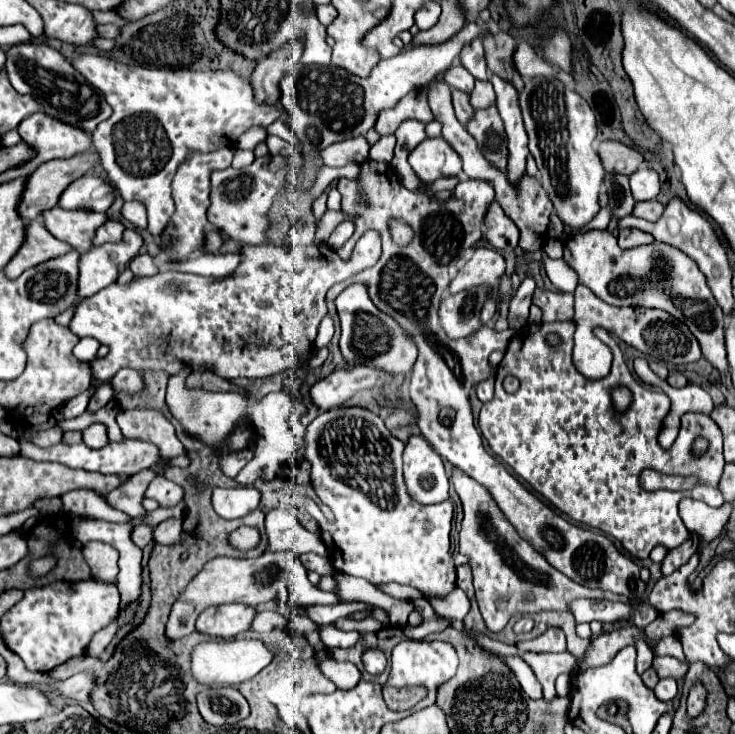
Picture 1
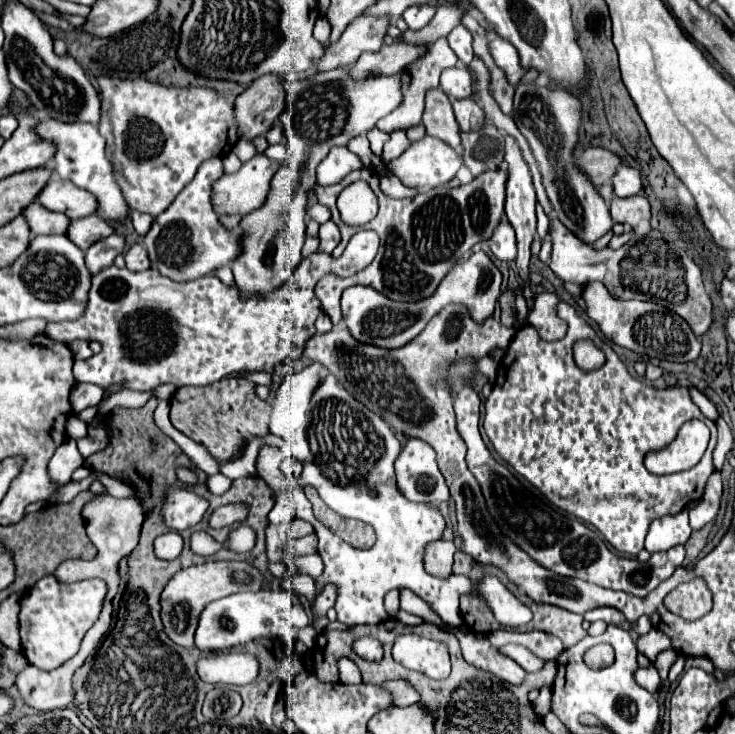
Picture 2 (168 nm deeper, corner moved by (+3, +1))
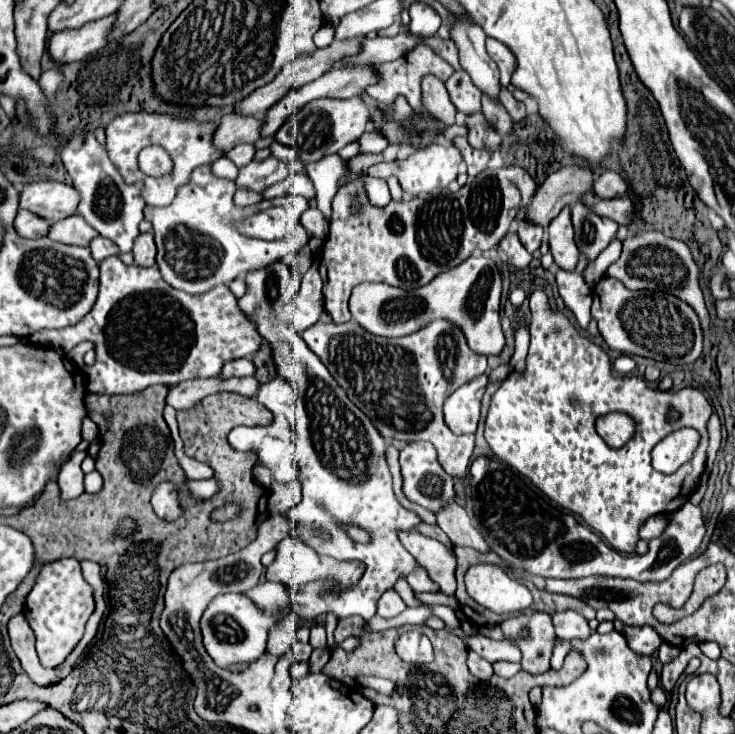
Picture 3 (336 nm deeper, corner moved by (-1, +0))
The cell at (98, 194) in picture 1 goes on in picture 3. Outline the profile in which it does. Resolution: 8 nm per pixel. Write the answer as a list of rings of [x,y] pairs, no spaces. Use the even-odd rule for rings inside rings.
[[[38,181],[24,185],[20,193],[20,207],[36,213],[50,223],[62,221],[78,213],[80,193],[66,183]]]

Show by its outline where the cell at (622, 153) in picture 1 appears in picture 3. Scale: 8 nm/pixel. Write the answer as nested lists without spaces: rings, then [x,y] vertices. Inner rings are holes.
[[[570,165],[554,171],[536,191],[530,207],[530,221],[536,225],[548,225],[566,205],[572,205],[582,199],[584,193],[592,191],[594,173],[590,167]]]

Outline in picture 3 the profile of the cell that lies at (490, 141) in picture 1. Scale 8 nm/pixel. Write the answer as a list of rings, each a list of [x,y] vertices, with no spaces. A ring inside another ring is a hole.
[[[456,137],[454,145],[460,149],[466,165],[468,165],[468,177],[476,177],[478,173],[482,173],[488,167],[488,161],[492,159],[492,151],[470,147],[466,137]]]

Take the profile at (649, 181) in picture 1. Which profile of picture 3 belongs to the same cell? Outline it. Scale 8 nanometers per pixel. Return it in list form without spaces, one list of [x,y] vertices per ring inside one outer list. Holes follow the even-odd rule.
[[[604,171],[596,181],[594,181],[594,193],[598,199],[614,199],[614,197],[624,197],[628,193],[628,181],[616,173],[616,171]]]

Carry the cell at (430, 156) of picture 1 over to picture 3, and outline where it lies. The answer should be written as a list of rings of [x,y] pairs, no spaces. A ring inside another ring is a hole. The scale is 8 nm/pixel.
[[[432,143],[432,145],[422,147],[422,149],[416,149],[412,155],[408,155],[402,161],[374,164],[368,169],[367,174],[384,180],[396,175],[400,185],[402,185],[403,199],[410,201],[415,199],[418,193],[427,194],[438,189],[438,187],[448,187],[448,183],[458,177],[460,163],[462,163],[462,155],[454,145],[446,147],[446,145],[440,145],[440,143]]]

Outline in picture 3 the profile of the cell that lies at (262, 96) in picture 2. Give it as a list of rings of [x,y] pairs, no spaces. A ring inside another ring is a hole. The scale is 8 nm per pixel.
[[[232,111],[230,115],[222,117],[216,129],[216,145],[226,153],[240,143],[256,143],[262,137],[262,125],[264,121],[258,117],[238,115],[236,111]]]

